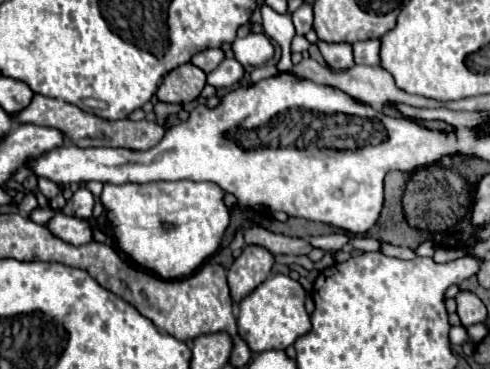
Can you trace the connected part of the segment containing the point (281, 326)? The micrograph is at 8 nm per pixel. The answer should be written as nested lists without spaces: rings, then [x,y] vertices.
[[[273,274],[239,302],[239,316],[237,316],[239,336],[247,342],[251,352],[285,350],[299,336],[309,332],[311,322],[303,306],[305,296],[307,294],[297,280],[291,280],[285,274]]]

